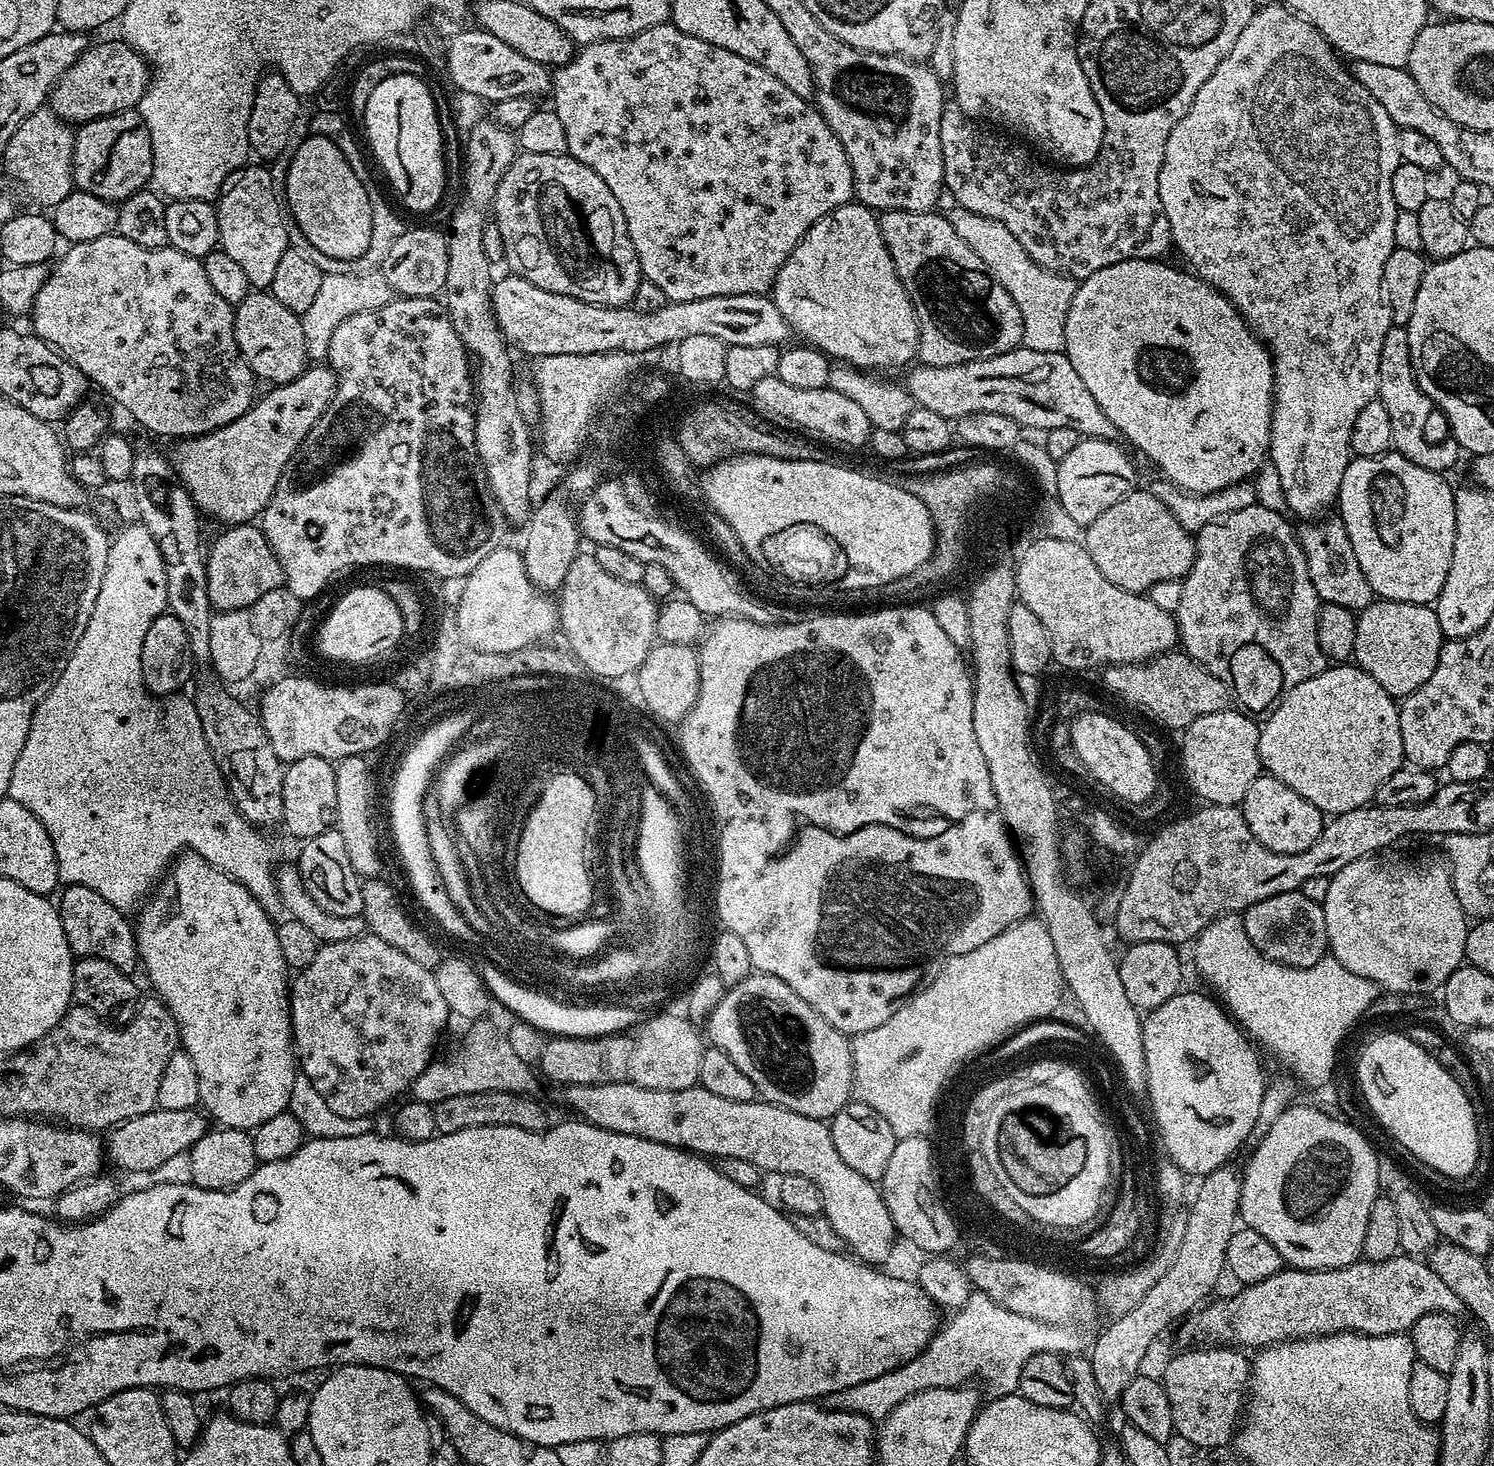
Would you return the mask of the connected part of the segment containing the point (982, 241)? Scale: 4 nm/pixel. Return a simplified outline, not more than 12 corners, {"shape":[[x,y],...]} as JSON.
{"shape":[[959,206],[954,231],[1014,298],[1023,347],[1063,352],[1078,284],[1040,268],[989,216]]}

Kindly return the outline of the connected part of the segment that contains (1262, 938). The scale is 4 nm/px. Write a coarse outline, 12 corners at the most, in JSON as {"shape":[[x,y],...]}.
{"shape":[[1274,894],[1242,919],[1274,962],[1309,968],[1329,955],[1324,906]]}

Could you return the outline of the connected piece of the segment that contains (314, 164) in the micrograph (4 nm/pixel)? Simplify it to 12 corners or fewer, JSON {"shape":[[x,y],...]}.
{"shape":[[328,136],[295,145],[286,208],[313,253],[362,259],[374,201]]}

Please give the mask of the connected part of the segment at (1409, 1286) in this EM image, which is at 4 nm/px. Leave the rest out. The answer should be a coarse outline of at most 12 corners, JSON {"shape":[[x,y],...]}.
{"shape":[[1407,1254],[1285,1267],[1179,1325],[1182,1345],[1398,1336],[1462,1298]]}

